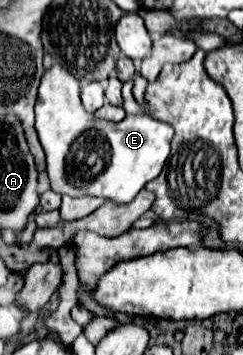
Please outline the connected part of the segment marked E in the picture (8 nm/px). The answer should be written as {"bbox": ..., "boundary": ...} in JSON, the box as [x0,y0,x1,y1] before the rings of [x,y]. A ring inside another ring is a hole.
{"bbox":[36,64,174,204],"boundary":[[[52,64],[42,76],[36,100],[36,132],[46,152],[46,172],[56,194],[104,196],[126,204],[154,178],[160,176],[170,154],[174,130],[146,114],[126,116],[122,122],[100,120],[88,114],[80,102],[80,82],[64,66]],[[108,148],[108,160],[104,160]]]}

